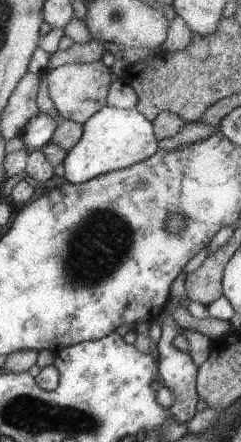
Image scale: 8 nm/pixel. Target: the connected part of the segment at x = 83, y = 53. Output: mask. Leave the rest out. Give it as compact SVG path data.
M93 39L83 44L73 43L73 46L69 46L69 50L57 49L57 52L49 55L47 71L67 63L99 62L106 52L107 47Z

